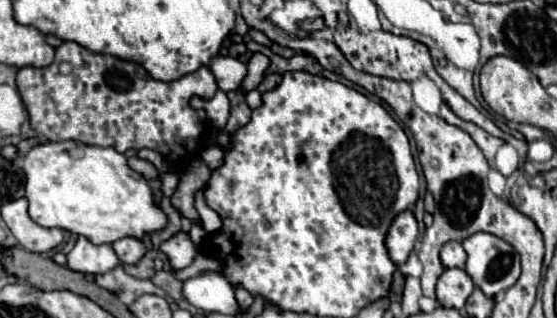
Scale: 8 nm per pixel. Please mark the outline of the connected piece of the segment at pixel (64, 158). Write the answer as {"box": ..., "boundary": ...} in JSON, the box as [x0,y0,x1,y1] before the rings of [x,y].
{"box":[25,141,167,245],"boundary":[[[79,141],[43,143],[33,147],[25,155],[25,197],[29,201],[29,215],[41,227],[61,227],[69,233],[87,237],[93,245],[115,243],[123,237],[143,239],[143,235],[153,235],[167,227],[167,215],[155,203],[153,189],[149,181],[127,165],[127,157],[117,153],[113,147],[83,145]]]}

